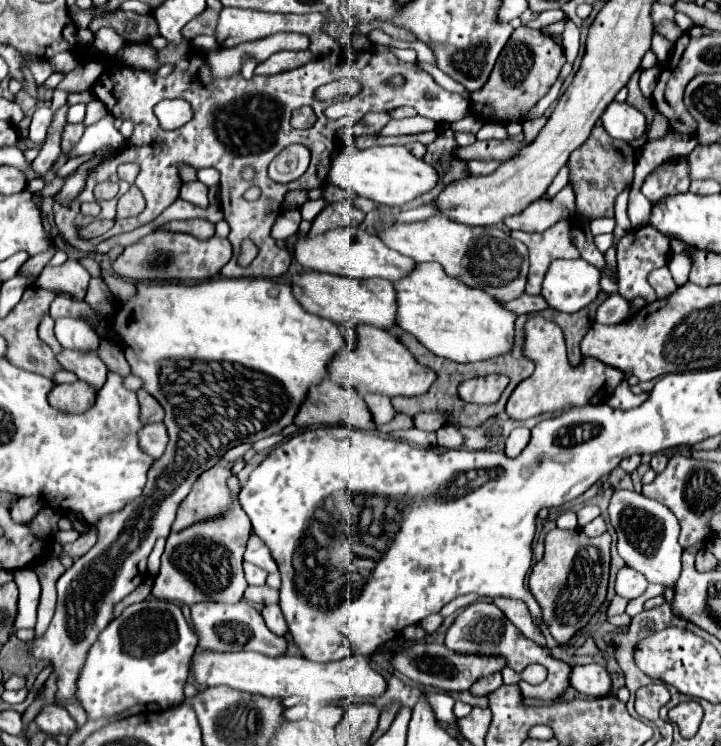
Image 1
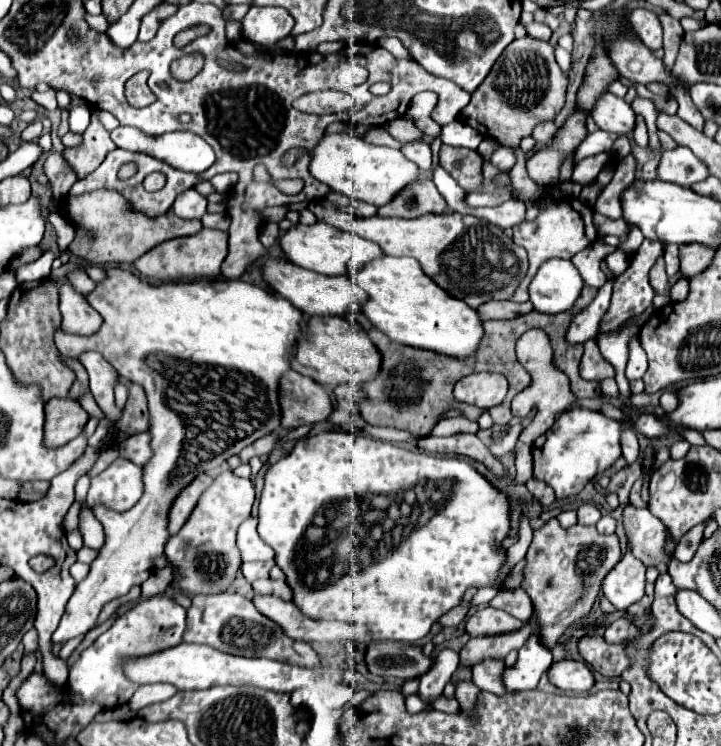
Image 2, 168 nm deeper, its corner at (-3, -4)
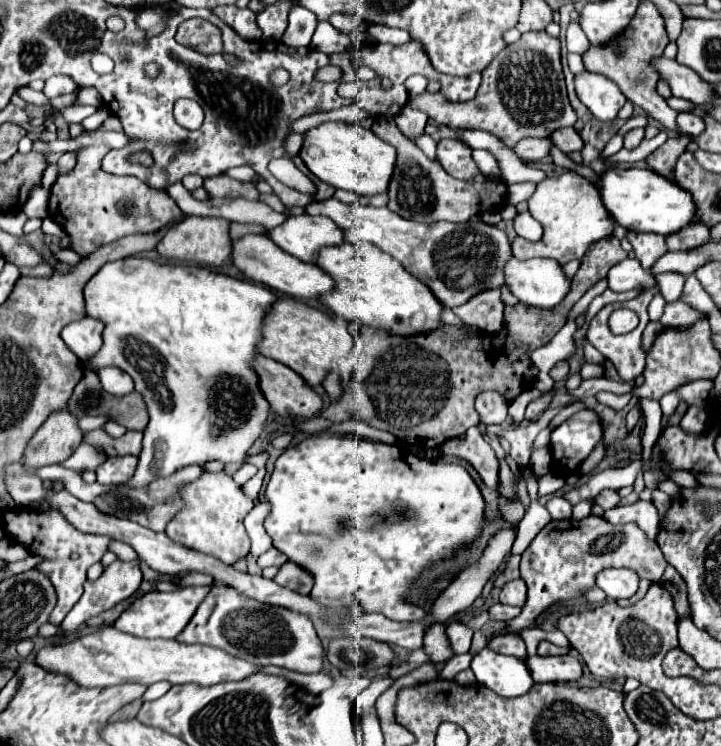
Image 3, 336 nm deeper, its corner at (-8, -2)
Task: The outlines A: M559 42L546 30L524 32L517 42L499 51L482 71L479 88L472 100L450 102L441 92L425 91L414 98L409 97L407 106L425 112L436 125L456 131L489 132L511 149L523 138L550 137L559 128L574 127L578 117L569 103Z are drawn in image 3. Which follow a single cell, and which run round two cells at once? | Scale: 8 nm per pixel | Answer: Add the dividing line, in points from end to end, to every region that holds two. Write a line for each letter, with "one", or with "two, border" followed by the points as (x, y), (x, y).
A: one

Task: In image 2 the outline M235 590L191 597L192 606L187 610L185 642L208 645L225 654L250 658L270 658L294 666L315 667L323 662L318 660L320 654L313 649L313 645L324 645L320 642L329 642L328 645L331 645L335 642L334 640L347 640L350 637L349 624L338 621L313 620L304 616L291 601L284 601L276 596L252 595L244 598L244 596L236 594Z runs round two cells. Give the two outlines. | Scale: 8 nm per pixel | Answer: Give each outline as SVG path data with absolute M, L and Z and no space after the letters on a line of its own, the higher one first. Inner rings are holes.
M236 589L213 595L191 597L192 606L187 610L185 642L208 645L211 648L241 657L270 658L294 666L315 667L323 664L313 644L296 641L282 633L278 624L258 612L252 598L236 594Z
M252 595L252 603L263 616L278 624L282 633L292 640L324 645L350 637L349 624L338 621L313 620L304 616L291 601L276 596Z

